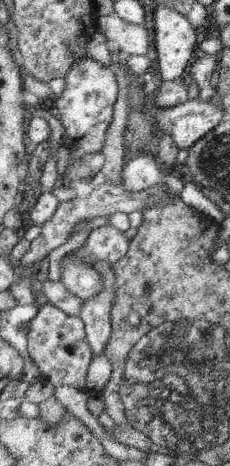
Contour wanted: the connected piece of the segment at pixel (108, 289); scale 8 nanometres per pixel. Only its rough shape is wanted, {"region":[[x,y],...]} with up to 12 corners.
{"region":[[113,264],[93,265],[104,281],[96,297],[82,302],[88,345],[104,354],[112,337]]}

